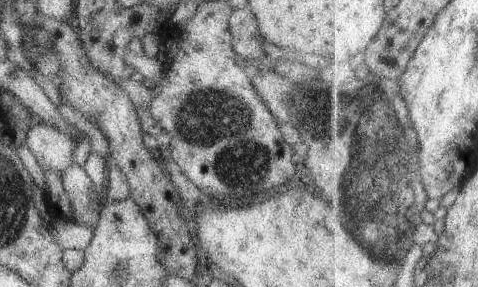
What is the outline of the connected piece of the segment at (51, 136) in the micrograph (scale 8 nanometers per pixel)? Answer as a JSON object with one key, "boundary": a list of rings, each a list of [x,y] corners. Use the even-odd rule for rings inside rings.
{"boundary":[[[36,121],[26,129],[24,142],[43,171],[57,171],[62,176],[67,168],[75,164],[72,150],[78,144],[57,128],[45,128]]]}

